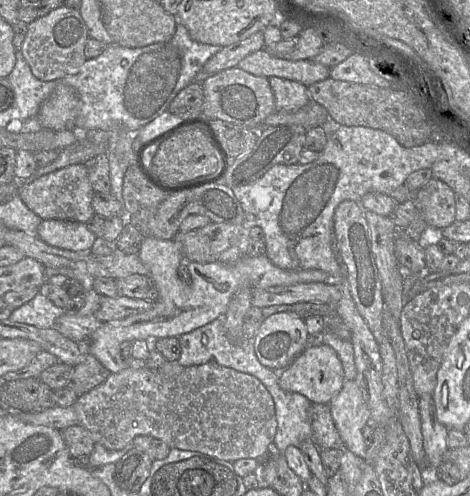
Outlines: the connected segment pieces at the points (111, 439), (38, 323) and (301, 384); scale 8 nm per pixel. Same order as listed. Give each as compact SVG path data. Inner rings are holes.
M143 363L129 364L78 397L72 407L77 414L78 424L91 433L95 443L102 444L108 450L121 450L131 444L136 436L147 435L162 440L171 449L197 451L235 462L264 455L277 432L274 400L265 385L253 375L216 363L186 367L175 377L164 377Z
M39 292L31 301L15 309L9 318L40 328L53 328L56 319L67 312L67 309L55 306Z
M321 342L310 343L285 369L279 372L279 385L288 392L304 395L313 404L330 404L345 383L345 374L336 351Z

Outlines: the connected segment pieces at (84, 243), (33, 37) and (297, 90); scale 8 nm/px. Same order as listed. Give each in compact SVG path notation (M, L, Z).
M58 219L42 220L37 234L49 245L72 251L90 250L97 237L87 223Z
M62 5L28 25L21 52L37 79L61 80L65 76L77 74L87 60L85 47L88 39L88 29L79 8Z
M269 77L275 98L276 112L296 112L310 101L308 87L304 84L280 77Z

